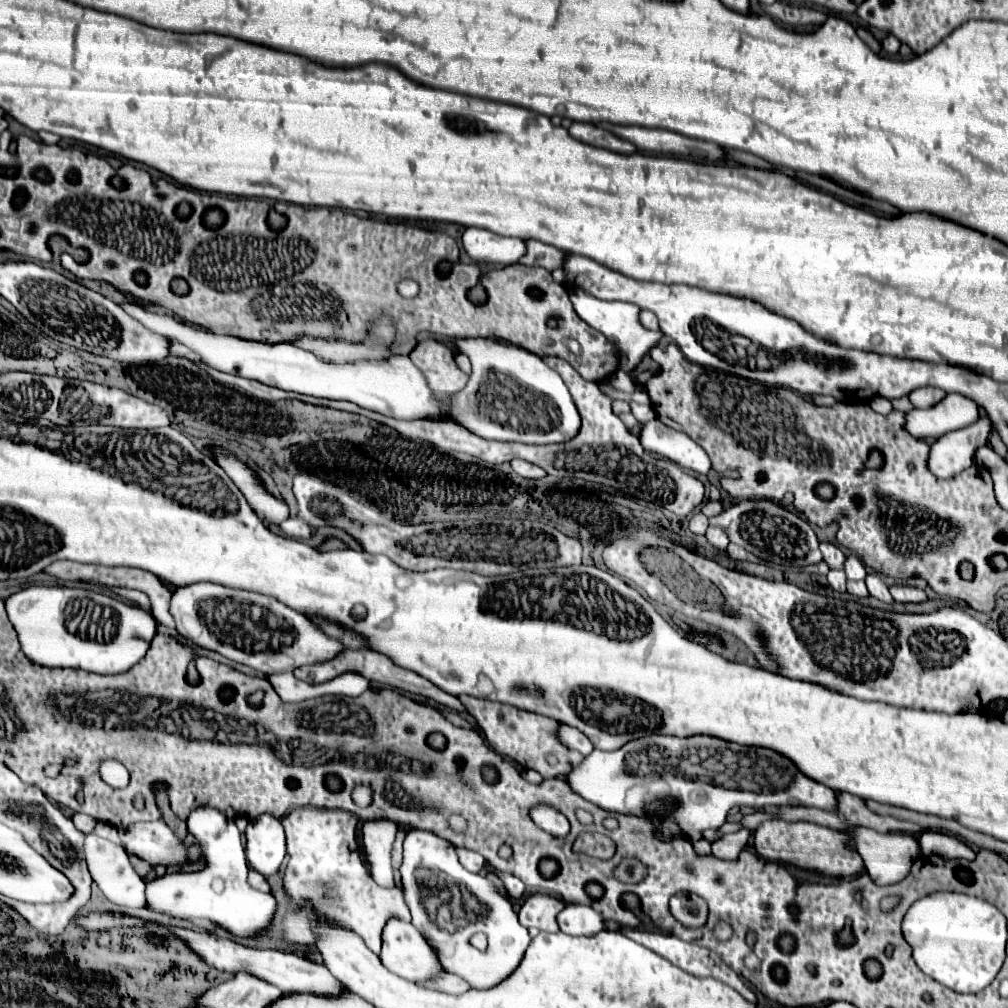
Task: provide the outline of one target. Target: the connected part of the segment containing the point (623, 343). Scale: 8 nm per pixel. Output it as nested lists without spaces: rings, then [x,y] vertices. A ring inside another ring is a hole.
[[[571,288],[569,297],[577,315],[591,325],[593,329],[597,329],[599,333],[603,333],[607,337],[607,341],[613,343],[613,347],[617,349],[617,357],[619,357],[619,369],[625,373],[631,373],[641,359],[647,355],[654,345],[664,336],[662,331],[650,331],[645,329],[639,321],[639,307],[633,307],[631,303],[621,303],[621,301],[601,301],[593,295],[585,295],[585,291],[581,288]]]

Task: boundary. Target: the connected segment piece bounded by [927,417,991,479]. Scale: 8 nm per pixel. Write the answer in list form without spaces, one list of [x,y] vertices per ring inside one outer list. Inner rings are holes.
[[[983,417],[965,429],[945,433],[931,445],[927,469],[937,479],[951,479],[959,475],[961,471],[971,467],[973,455],[987,443],[989,431],[991,423],[987,417]]]

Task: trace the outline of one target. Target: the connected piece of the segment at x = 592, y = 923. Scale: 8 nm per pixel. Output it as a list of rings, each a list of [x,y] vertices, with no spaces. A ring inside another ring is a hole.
[[[567,903],[563,907],[563,911],[557,915],[559,921],[559,929],[567,935],[595,935],[603,929],[603,917],[587,907],[587,905],[577,905],[577,903]]]

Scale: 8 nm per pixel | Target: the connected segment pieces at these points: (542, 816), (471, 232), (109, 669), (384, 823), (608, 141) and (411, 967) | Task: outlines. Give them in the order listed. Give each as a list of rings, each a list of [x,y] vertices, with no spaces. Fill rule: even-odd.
[[[537,805],[531,809],[531,819],[535,821],[537,827],[545,829],[547,833],[555,835],[555,837],[565,837],[569,833],[569,829],[565,827],[565,815],[559,813],[557,809],[549,807],[549,805]]]
[[[469,227],[463,233],[463,249],[473,261],[511,265],[525,253],[525,241],[515,237],[501,237],[487,229]]]
[[[37,585],[27,587],[27,589],[11,595],[11,597],[5,601],[5,607],[7,607],[7,615],[9,615],[13,627],[15,627],[17,635],[19,635],[19,643],[21,643],[23,653],[25,653],[33,663],[39,663],[39,665],[45,665],[45,667],[77,667],[77,669],[87,669],[87,671],[93,671],[93,673],[125,673],[125,671],[129,671],[129,669],[147,653],[149,643],[151,643],[151,639],[153,639],[153,631],[157,631],[155,619],[153,619],[147,611],[143,611],[141,607],[129,607],[129,605],[119,603],[119,601],[115,601],[115,599],[103,595],[103,593],[93,593],[93,591],[75,589],[75,587],[63,587],[63,589],[61,589],[61,587],[51,588]],[[77,599],[79,599],[79,613],[77,613],[75,607],[73,607],[73,603],[75,603]],[[103,621],[105,621],[105,627],[107,627],[107,621],[109,621],[109,635],[99,635],[99,625],[101,625]]]
[[[371,819],[363,823],[363,847],[373,879],[383,887],[393,887],[391,845],[397,833],[397,823],[389,819]]]
[[[573,123],[569,127],[569,133],[587,143],[587,145],[595,145],[595,147],[605,147],[609,151],[615,151],[615,153],[635,153],[637,147],[609,131],[603,131],[601,127],[595,127],[595,125],[589,125],[589,123]]]
[[[391,919],[382,934],[385,939],[379,959],[391,973],[409,981],[421,981],[431,979],[441,969],[431,947],[411,923]]]

